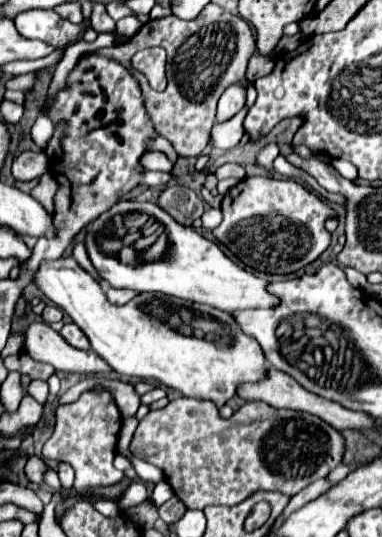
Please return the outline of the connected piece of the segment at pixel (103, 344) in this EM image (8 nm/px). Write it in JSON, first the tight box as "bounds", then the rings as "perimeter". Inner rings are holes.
{"bounds":[33,256,267,408],"perimeter":[[[71,256],[59,260],[43,260],[33,274],[33,282],[47,300],[51,300],[57,308],[63,308],[63,312],[69,314],[69,318],[81,328],[81,332],[91,342],[91,350],[123,376],[155,380],[157,384],[175,388],[189,398],[211,400],[217,408],[221,408],[229,398],[235,396],[235,390],[241,382],[257,382],[265,378],[267,360],[263,358],[259,344],[239,332],[239,326],[231,322],[231,316],[227,312],[155,292],[143,292],[125,306],[109,304],[100,284]]]}

